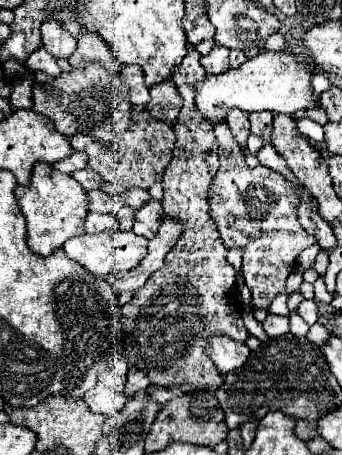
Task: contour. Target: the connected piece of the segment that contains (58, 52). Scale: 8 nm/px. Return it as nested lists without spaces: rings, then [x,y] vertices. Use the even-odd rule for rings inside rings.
[[[48,16],[42,26],[42,44],[46,46],[46,50],[50,50],[50,54],[54,54],[54,58],[68,58],[74,52],[76,46],[76,38],[64,30],[64,26]]]

